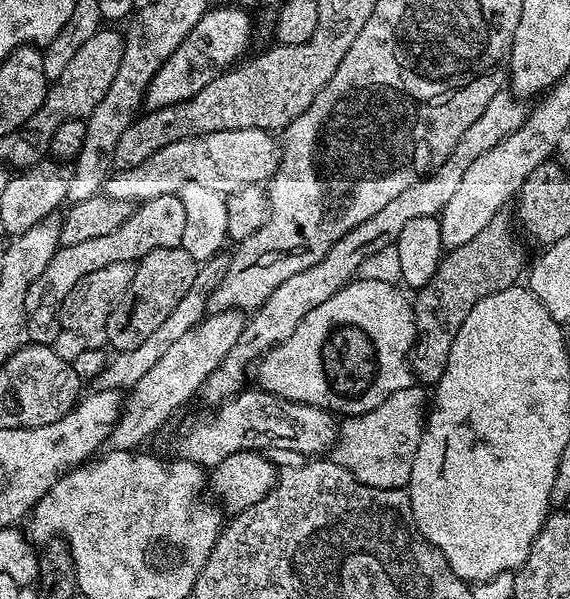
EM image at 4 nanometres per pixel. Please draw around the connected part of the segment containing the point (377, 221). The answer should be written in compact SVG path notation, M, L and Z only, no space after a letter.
M509 93L494 94L488 108L484 108L480 120L473 122L464 132L464 136L460 136L460 140L456 140L456 148L452 148L452 152L448 156L448 160L444 160L444 164L433 167L426 177L420 178L416 184L412 184L412 188L404 188L404 192L400 192L400 196L396 196L396 200L384 204L384 208L380 208L380 212L376 212L376 216L364 220L364 224L360 224L352 232L344 235L339 242L332 244L330 251L319 262L312 264L312 268L298 272L291 279L284 280L284 284L280 284L280 288L273 290L268 296L268 300L264 300L264 304L249 315L244 332L228 354L224 356L222 363L202 382L200 396L202 394L206 401L212 403L212 406L235 397L245 385L243 382L246 365L273 350L284 340L288 340L288 336L292 336L292 332L296 332L299 320L312 308L324 304L324 300L331 298L337 290L342 289L347 282L351 281L359 264L369 254L385 246L395 245L400 232L404 230L404 224L408 224L408 220L416 220L420 216L433 218L441 215L448 200L452 200L452 195L460 185L460 180L464 180L464 172L468 172L468 168L472 168L472 164L476 164L476 160L480 160L480 156L484 152L488 152L488 148L492 148L500 139L506 138L525 121L528 110L526 106L522 107L521 104L522 102L517 97L511 96Z

